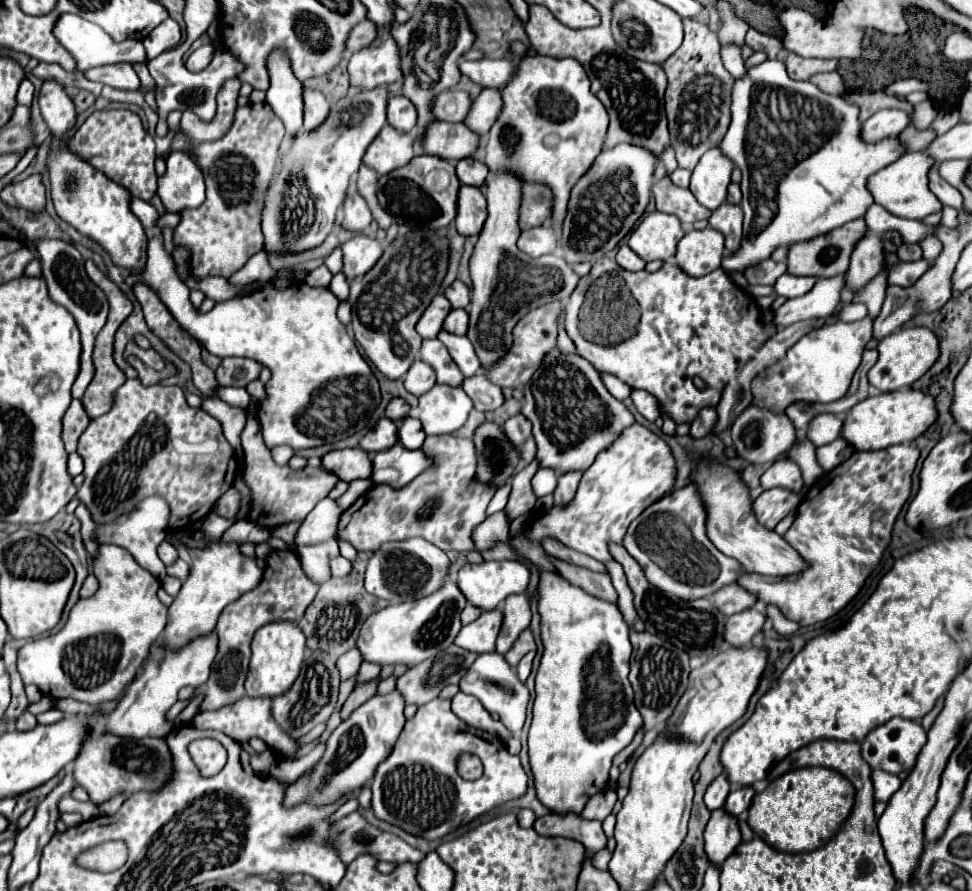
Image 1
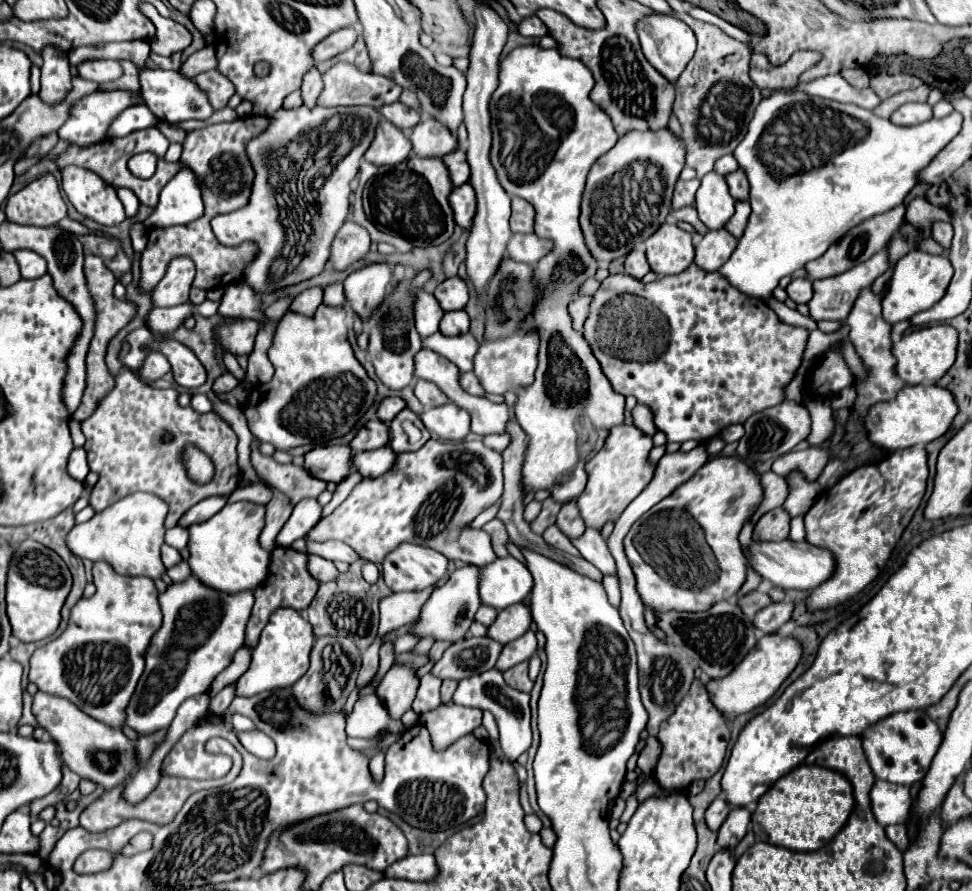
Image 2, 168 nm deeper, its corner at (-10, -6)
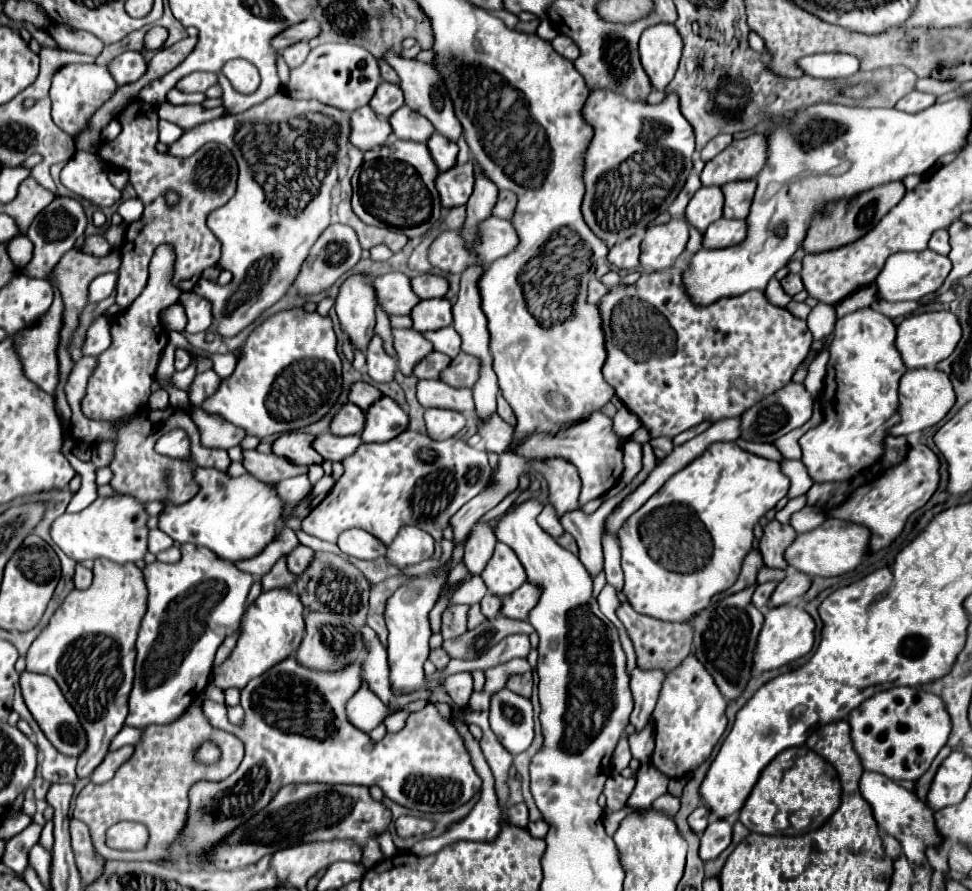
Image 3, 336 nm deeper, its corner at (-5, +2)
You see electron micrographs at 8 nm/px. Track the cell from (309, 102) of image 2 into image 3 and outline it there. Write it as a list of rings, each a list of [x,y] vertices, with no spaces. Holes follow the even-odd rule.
[[[299,41],[299,43],[295,43],[283,51],[283,59],[291,69],[299,67],[307,55],[309,55],[309,43],[307,41]]]

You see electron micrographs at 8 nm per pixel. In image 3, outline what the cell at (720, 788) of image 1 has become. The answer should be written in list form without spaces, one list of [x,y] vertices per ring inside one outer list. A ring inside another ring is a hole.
[[[697,807],[689,817],[687,817],[687,823],[691,827],[693,833],[701,835],[709,823],[709,809],[707,807]]]

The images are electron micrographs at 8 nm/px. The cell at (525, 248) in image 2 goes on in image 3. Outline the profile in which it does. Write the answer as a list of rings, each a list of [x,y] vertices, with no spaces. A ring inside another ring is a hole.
[[[491,215],[487,221],[481,221],[479,223],[479,229],[477,229],[477,241],[473,241],[471,245],[465,243],[465,237],[463,237],[463,231],[457,229],[457,231],[443,231],[429,247],[429,263],[443,271],[443,273],[463,273],[467,267],[471,265],[485,265],[485,263],[491,263],[503,255],[507,255],[509,251],[515,249],[517,245],[517,235],[515,235],[515,229],[511,225],[511,221],[507,219],[499,219],[495,215]]]

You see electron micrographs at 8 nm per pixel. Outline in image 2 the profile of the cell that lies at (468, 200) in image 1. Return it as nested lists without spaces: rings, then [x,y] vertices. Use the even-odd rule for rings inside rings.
[[[470,183],[454,187],[454,191],[450,193],[450,205],[454,209],[456,223],[466,231],[472,229],[472,221],[476,213],[476,193]]]

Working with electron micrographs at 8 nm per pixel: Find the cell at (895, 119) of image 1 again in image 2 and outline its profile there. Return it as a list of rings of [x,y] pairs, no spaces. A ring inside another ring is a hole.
[[[906,103],[892,113],[890,121],[900,127],[910,127],[910,125],[924,123],[930,117],[932,117],[932,107],[928,103]]]

